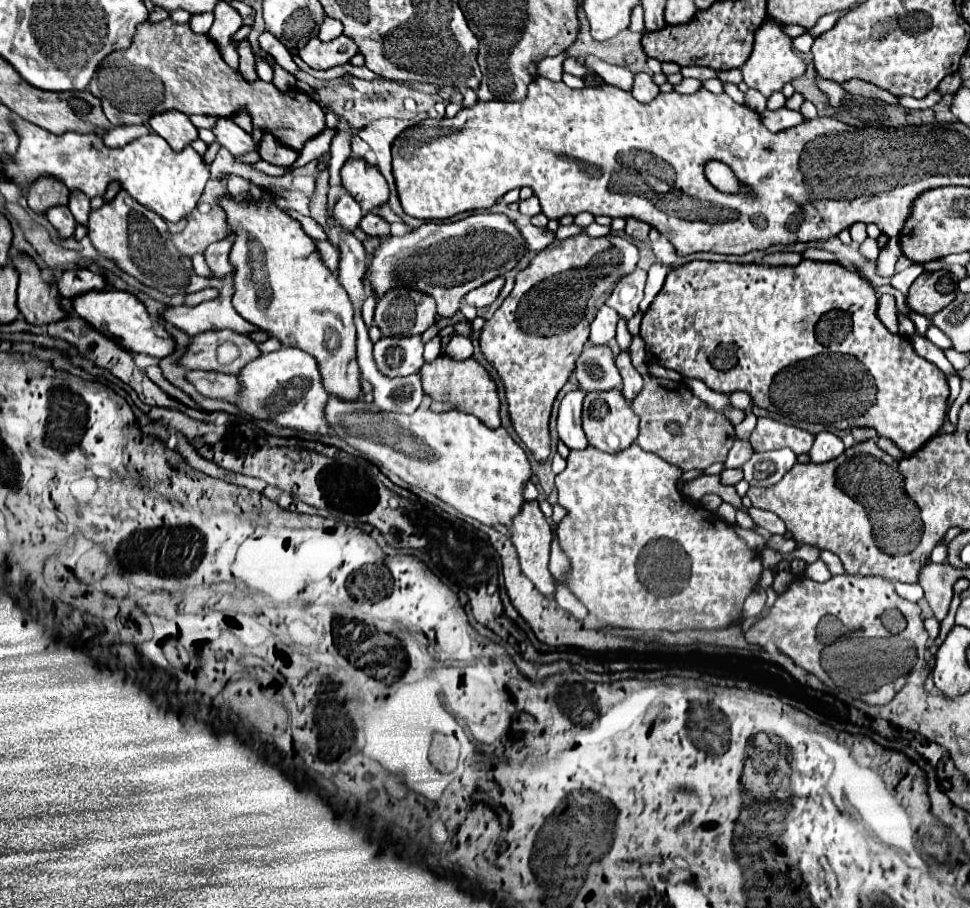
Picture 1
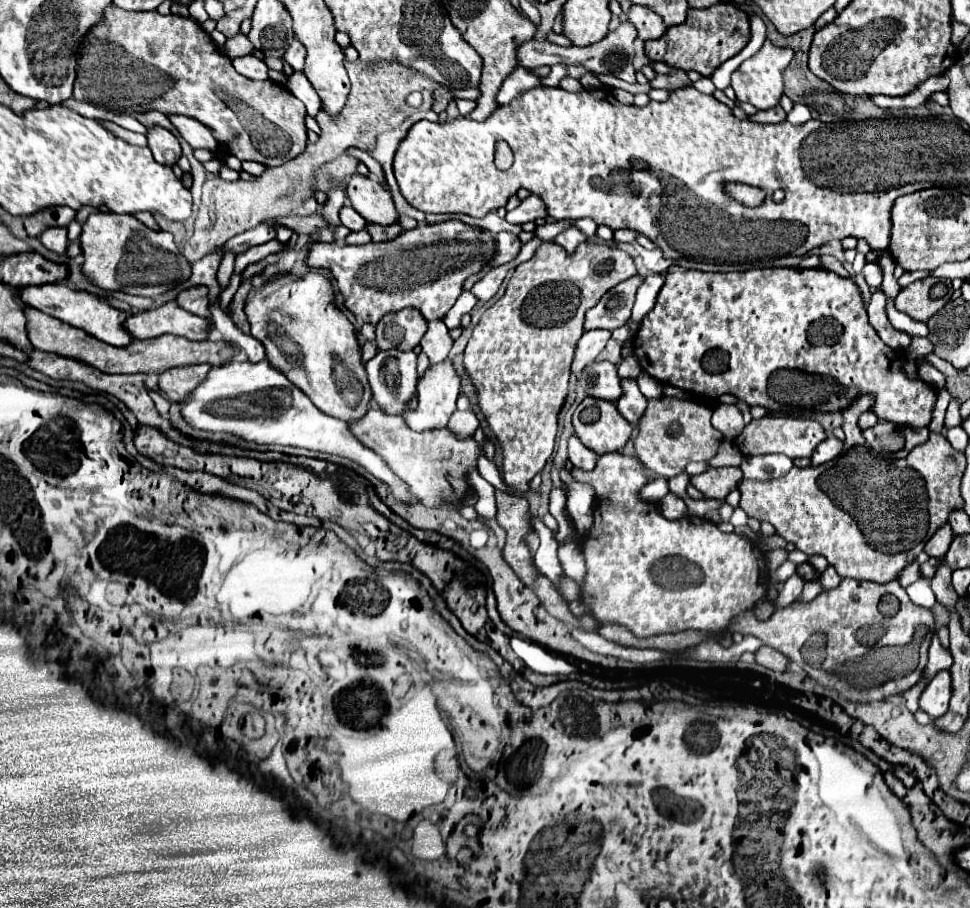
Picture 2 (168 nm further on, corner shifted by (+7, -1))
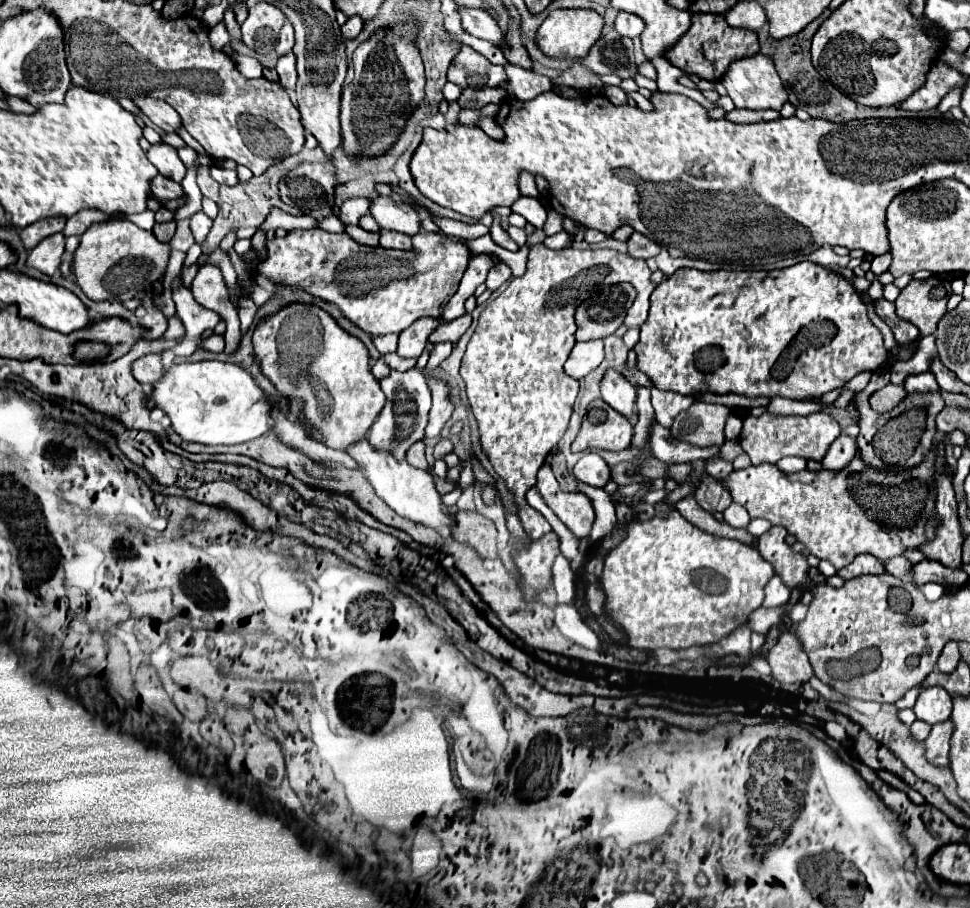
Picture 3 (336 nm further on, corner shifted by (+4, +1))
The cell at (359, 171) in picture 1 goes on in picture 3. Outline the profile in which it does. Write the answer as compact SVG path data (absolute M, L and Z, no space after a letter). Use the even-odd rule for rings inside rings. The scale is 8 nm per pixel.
M389 196L373 198L371 216L379 222L383 230L401 232L407 236L415 236L421 228L421 218L415 212L415 208L411 208L405 202L395 202Z

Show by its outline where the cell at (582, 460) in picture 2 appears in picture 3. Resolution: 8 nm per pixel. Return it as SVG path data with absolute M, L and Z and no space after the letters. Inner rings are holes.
M585 454L581 460L573 466L573 476L579 482L585 482L595 488L605 488L605 484L611 480L609 466L599 454Z

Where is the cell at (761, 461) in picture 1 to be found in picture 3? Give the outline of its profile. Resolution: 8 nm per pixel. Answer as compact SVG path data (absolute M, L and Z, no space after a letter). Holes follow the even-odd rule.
M783 458L781 462L777 462L777 466L783 472L801 472L807 468L807 460L805 458Z

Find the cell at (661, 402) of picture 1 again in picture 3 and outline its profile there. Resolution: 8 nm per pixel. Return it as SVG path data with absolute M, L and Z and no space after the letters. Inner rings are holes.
M703 400L673 420L671 432L675 438L695 446L721 446L725 442L723 428L731 410L721 404L707 404Z

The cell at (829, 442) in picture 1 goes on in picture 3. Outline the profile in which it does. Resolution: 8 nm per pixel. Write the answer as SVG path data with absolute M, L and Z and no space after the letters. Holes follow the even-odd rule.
M841 434L831 444L831 448L827 450L827 454L825 454L825 458L823 458L821 464L823 464L825 470L839 472L839 470L843 470L853 460L855 454L857 454L857 442L855 442L855 438Z

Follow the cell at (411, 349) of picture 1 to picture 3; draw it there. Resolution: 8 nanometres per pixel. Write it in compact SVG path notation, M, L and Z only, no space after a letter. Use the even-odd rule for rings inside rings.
M411 368L407 372L393 370L391 376L381 380L381 390L387 396L387 404L385 404L385 410L381 412L381 418L377 418L377 422L373 424L367 440L375 450L389 452L393 458L401 462L405 460L405 454L411 448L411 444L423 440L425 436L427 414L431 408L431 390L419 368Z

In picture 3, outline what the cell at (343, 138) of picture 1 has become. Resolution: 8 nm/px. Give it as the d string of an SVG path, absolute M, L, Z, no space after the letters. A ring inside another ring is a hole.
M287 52L283 56L279 56L277 60L277 74L279 74L279 82L283 88L287 90L295 90L295 82L297 82L297 70L295 70L295 54Z

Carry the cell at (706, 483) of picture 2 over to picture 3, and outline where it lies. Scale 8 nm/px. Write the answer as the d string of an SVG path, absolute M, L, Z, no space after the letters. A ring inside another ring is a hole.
M705 476L695 490L695 500L705 512L723 512L733 500L725 486L713 476Z

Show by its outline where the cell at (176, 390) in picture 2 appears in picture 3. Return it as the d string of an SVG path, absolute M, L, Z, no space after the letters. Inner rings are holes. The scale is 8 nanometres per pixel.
M147 354L131 364L131 374L139 384L153 384L161 374L165 372L165 366L161 364L161 358L157 354Z

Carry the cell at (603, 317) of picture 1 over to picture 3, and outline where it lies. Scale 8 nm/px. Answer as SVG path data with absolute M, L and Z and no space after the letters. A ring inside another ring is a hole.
M597 340L577 342L565 362L565 374L575 380L581 380L593 368L597 368L601 360L603 360L603 342L597 342Z

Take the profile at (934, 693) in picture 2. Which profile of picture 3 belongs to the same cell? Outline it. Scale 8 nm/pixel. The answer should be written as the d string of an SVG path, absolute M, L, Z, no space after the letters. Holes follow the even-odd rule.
M933 686L929 690L923 690L913 706L913 712L917 720L929 722L929 724L939 724L949 718L949 706L951 706L951 696L945 688Z

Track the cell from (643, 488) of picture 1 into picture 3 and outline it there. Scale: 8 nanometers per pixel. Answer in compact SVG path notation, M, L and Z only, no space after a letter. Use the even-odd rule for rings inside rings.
M677 510L667 516L655 516L647 522L631 520L629 536L605 558L601 586L605 590L605 614L627 634L627 644L639 650L705 646L729 636L735 628L747 624L749 614L763 604L763 590L773 578L773 568L761 554L737 540L717 538L687 522Z

